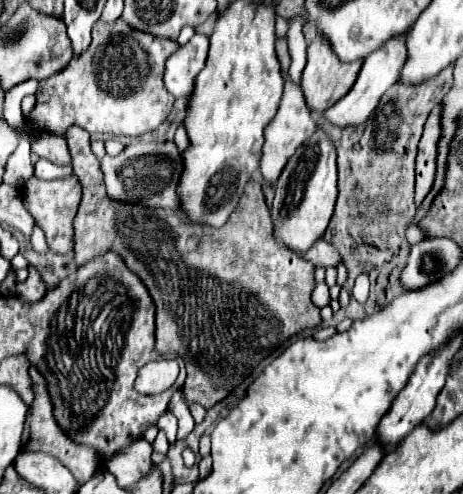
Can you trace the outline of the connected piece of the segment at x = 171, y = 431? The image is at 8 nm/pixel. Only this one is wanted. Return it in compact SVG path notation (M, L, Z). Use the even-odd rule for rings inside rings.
M166 411L166 413L164 413L159 418L157 425L159 429L165 431L168 441L171 444L175 443L178 431L178 424L176 417L170 411ZM165 419L169 419L169 421L165 421Z

